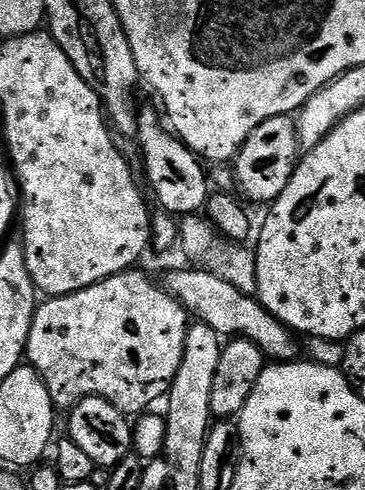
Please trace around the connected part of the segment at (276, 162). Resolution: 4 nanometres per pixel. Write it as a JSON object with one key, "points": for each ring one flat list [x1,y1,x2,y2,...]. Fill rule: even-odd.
{"points":[[291,115,276,116,272,120,264,120,252,136,238,151,238,157,233,163,233,171,237,177,237,189,247,194,254,202,269,204,274,202,294,175,294,167,300,161,298,148,298,128]]}

